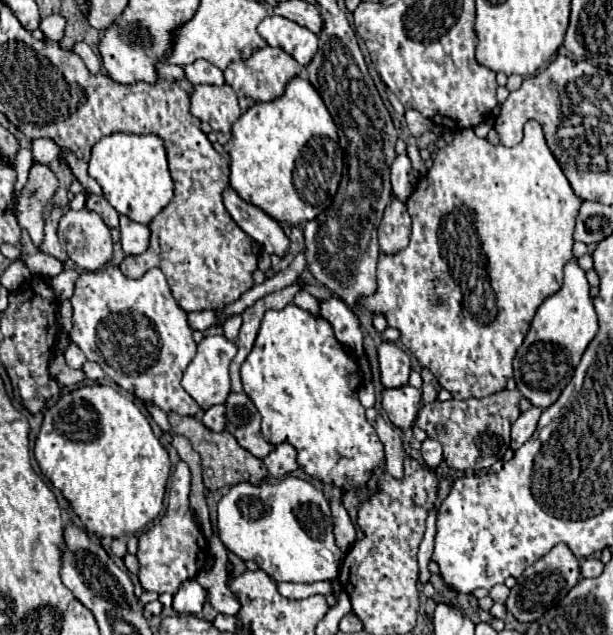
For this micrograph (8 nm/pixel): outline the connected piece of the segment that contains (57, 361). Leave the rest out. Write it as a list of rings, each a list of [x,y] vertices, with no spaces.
[[[62,352],[54,354],[54,358],[50,362],[50,374],[58,380],[60,386],[70,386],[70,384],[76,384],[76,382],[81,382],[87,378],[82,370],[74,370],[64,362]]]

